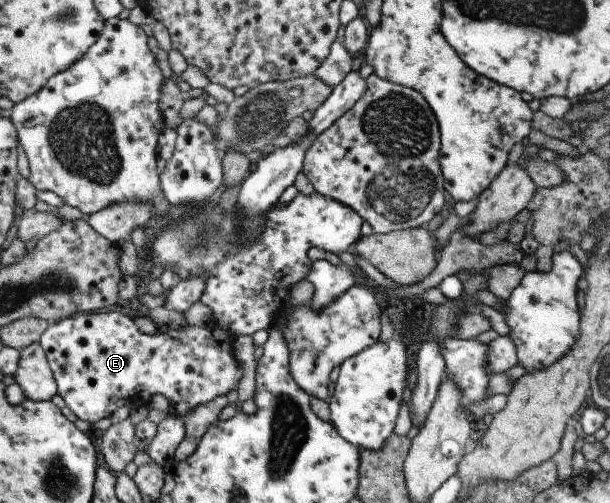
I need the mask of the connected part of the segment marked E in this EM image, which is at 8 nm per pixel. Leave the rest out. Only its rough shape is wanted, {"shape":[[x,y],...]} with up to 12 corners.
{"shape":[[103,310],[41,337],[58,394],[92,424],[135,392],[176,414],[146,450],[161,466],[180,416],[237,390],[230,331],[153,336]]}

